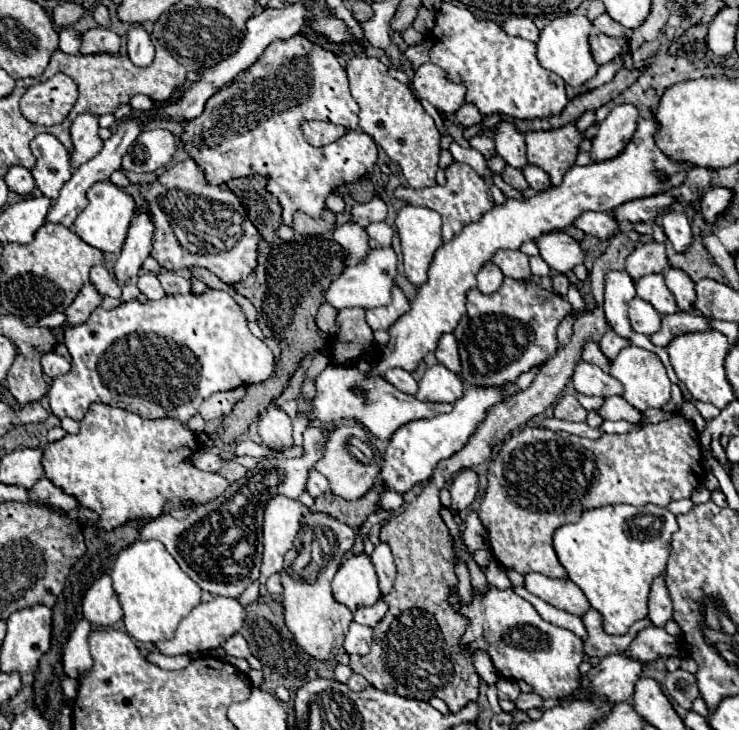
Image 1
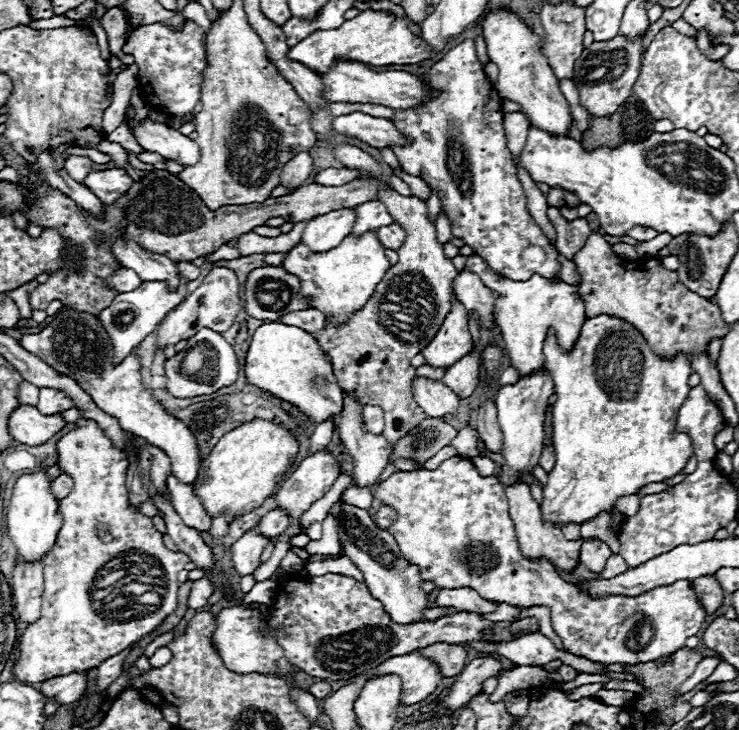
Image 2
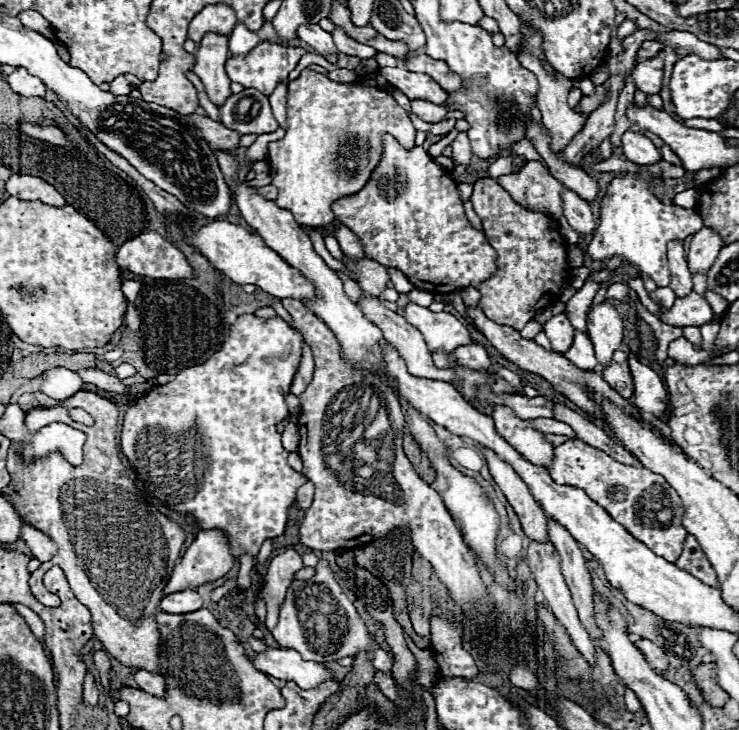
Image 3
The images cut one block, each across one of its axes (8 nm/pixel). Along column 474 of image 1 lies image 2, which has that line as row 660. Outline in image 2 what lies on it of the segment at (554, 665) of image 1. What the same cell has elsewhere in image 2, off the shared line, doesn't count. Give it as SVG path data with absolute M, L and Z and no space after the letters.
M448 458L436 470L420 468L414 472L394 472L390 478L378 484L374 496L396 510L396 522L386 530L396 538L402 556L410 564L418 566L424 582L430 580L438 588L472 588L492 602L508 602L514 606L550 606L552 626L562 638L566 652L570 654L584 656L592 662L602 664L634 666L650 662L684 648L686 638L696 636L706 618L706 612L698 602L690 580L678 580L668 586L656 586L640 596L612 594L604 598L592 598L586 592L578 590L574 584L568 584L562 576L558 576L556 568L552 568L548 560L526 560L520 554L516 542L516 530L508 514L508 500L502 484L496 476L480 476L470 458Z

